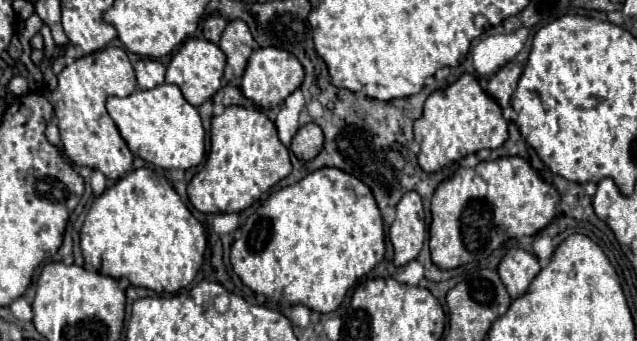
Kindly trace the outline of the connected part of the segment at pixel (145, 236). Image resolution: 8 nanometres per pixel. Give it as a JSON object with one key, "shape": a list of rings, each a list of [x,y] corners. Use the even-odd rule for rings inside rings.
{"shape":[[[138,168],[92,202],[80,232],[80,246],[86,266],[90,264],[116,280],[128,278],[134,286],[174,294],[190,286],[200,270],[206,252],[206,234],[204,226],[162,174],[152,168]]]}

